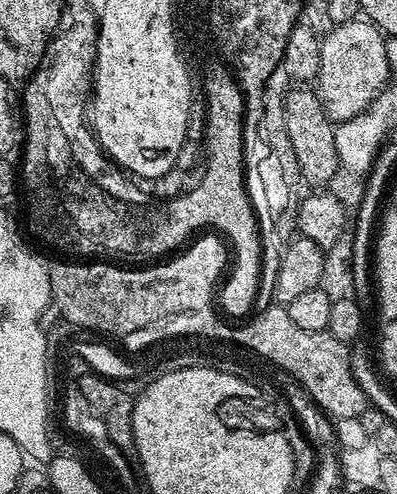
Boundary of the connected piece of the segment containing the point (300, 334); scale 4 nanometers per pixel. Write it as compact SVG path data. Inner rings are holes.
M272 304L265 310L265 315L250 325L244 332L234 334L243 342L248 342L253 349L260 350L266 356L273 358L290 372L305 381L312 390L309 398L317 404L330 418L337 421L358 418L366 409L367 402L355 375L351 373L349 355L350 346L344 341L335 339L328 331L303 331L303 327L296 325L291 319L288 308L284 305Z

